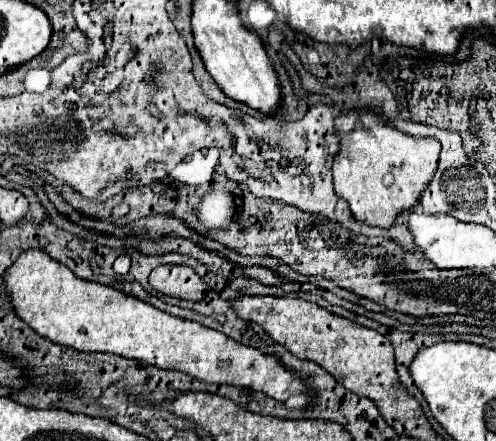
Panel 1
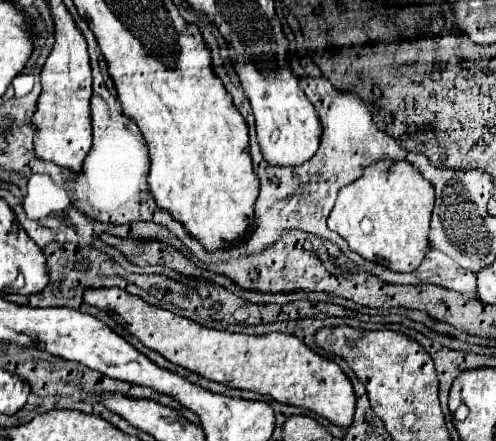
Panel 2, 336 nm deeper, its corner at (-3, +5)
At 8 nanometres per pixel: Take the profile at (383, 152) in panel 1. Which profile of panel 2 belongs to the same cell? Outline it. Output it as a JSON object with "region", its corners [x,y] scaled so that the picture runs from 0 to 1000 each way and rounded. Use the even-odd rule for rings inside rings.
{"region":[[[772,356],[683,433],[663,488],[663,519],[700,542],[704,560],[736,587],[780,601],[792,615],[837,615],[865,556],[861,533],[873,456],[877,429],[837,374]]]}

